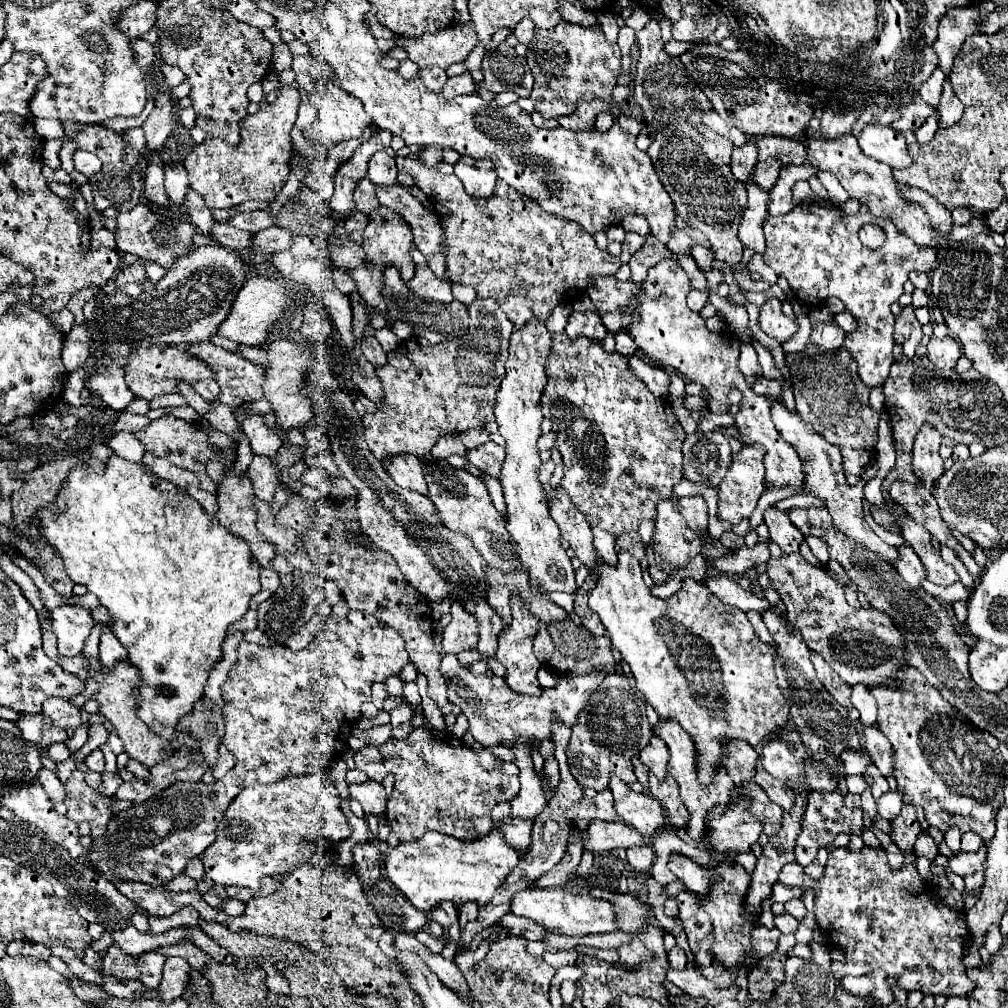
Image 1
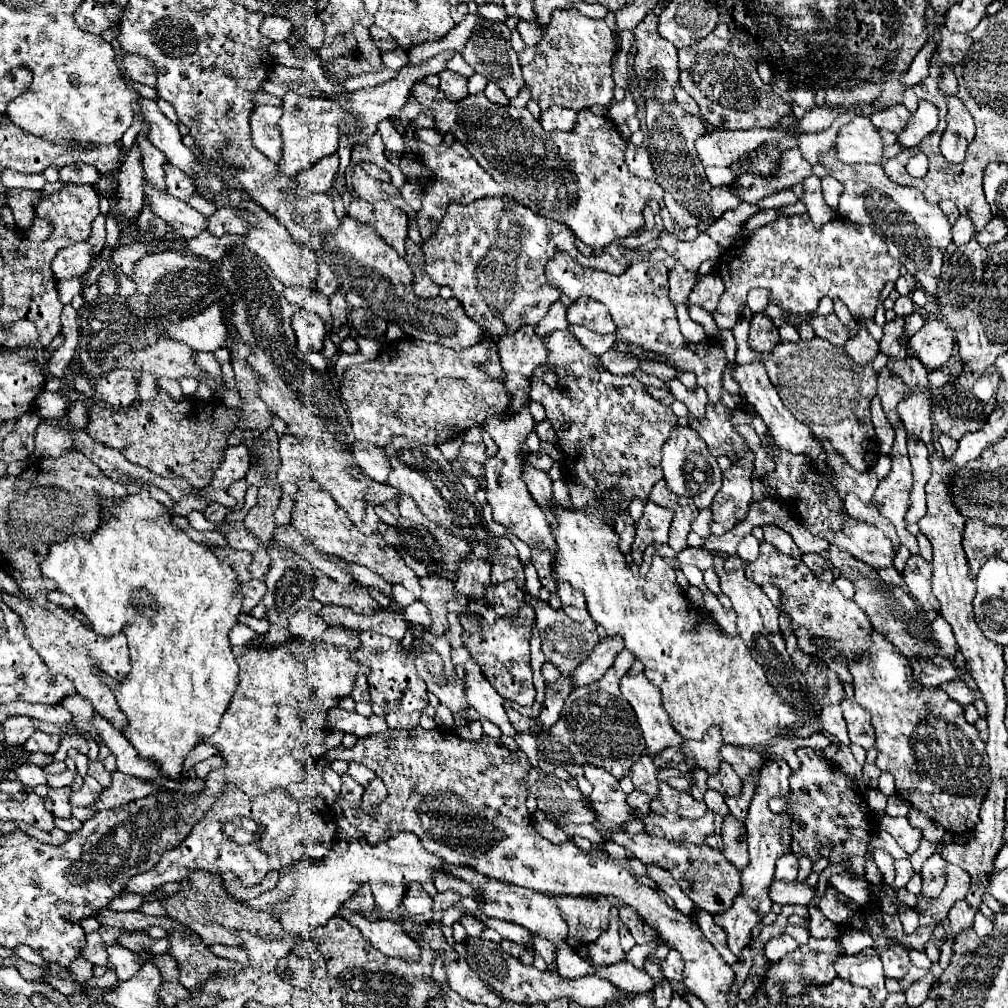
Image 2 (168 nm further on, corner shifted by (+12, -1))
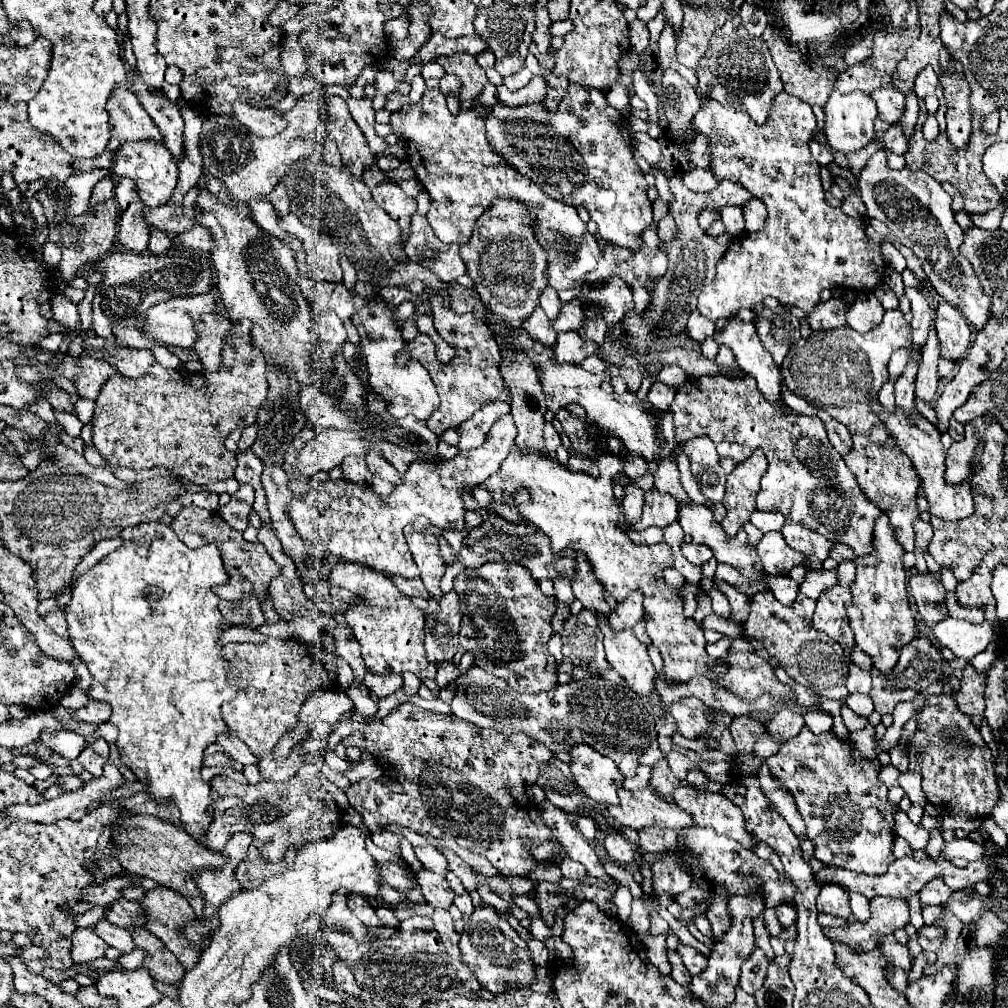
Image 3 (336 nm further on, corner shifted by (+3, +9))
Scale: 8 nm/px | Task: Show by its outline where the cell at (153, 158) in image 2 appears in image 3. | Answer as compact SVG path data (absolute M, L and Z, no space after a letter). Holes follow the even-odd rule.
M115 90L113 98L107 104L111 112L111 134L119 140L153 140L161 142L159 128L153 118L143 110L141 102L135 98L131 90Z

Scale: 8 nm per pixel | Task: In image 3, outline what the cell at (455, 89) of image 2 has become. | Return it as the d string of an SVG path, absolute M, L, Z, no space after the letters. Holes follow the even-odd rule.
M467 52L453 54L451 62L455 64L455 66L451 66L451 74L455 74L461 80L461 94L459 94L461 102L475 100L489 82L485 76L485 70L477 64L477 60L473 60L473 64L471 64L471 56Z

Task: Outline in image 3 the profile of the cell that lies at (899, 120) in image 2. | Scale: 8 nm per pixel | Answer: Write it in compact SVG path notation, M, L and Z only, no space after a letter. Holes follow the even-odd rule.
M879 88L879 90L875 90L871 96L873 96L873 100L877 102L879 118L881 118L883 122L893 124L893 122L897 122L897 120L901 118L901 114L903 114L903 110L905 110L905 96L903 96L903 92Z

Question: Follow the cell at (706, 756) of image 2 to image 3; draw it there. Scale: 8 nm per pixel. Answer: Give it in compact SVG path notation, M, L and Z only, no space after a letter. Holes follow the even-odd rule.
M683 698L673 702L669 706L669 712L675 718L679 734L683 734L689 740L699 740L710 727L705 718L709 718L713 708L707 708L707 704L699 702L699 698Z

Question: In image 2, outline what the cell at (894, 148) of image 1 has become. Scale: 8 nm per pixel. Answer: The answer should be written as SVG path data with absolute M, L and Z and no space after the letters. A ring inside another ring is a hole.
M854 116L848 124L840 126L834 150L836 158L842 160L844 164L880 162L882 140L868 118Z

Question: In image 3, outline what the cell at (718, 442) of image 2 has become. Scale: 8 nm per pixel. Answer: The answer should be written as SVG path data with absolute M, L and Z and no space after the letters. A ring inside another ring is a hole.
M723 374L701 376L683 384L669 412L673 414L679 442L705 434L715 442L719 456L729 456L735 462L745 460L755 448L765 452L769 468L761 480L757 510L781 512L787 520L803 524L831 538L831 542L851 546L857 556L871 554L871 532L881 510L863 496L855 476L831 446L817 416L783 414L759 394L755 380L749 376L731 380Z

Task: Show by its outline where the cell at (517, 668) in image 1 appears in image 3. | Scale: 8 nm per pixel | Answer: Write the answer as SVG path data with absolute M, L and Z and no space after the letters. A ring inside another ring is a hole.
M485 562L479 568L467 568L455 578L455 590L459 594L459 606L463 612L459 644L475 656L475 664L489 674L495 674L507 684L523 694L539 694L543 690L551 690L557 684L557 676L553 672L555 658L547 650L547 642L551 638L551 616L555 614L553 598L545 596L529 574L527 568L515 562Z

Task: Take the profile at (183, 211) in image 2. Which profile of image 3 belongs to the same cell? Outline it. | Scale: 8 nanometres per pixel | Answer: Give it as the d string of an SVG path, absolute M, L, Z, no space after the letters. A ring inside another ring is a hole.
M125 142L121 144L121 148L115 152L115 164L113 164L113 172L117 176L125 176L125 178L133 178L137 188L139 188L139 196L145 202L145 206L155 208L155 206L163 206L169 204L175 192L175 186L179 182L179 170L177 164L171 156L171 152L157 142Z

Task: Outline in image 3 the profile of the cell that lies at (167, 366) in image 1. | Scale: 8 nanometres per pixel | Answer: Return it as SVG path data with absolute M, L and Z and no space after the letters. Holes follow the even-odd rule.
M93 356L81 358L81 372L75 378L75 388L79 392L79 396L83 398L91 398L95 400L103 382L115 374L121 374L117 368L113 368L111 364L107 364L107 360L97 360Z

